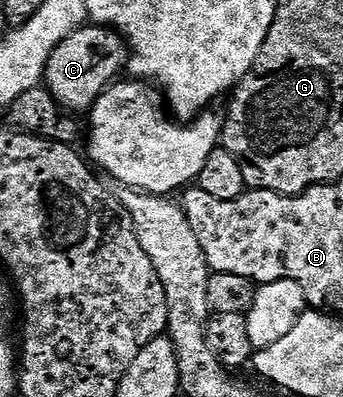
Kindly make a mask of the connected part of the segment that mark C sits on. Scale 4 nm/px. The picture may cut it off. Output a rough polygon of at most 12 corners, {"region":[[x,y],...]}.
{"region":[[85,24],[54,48],[42,82],[91,110],[125,69],[113,31]]}

